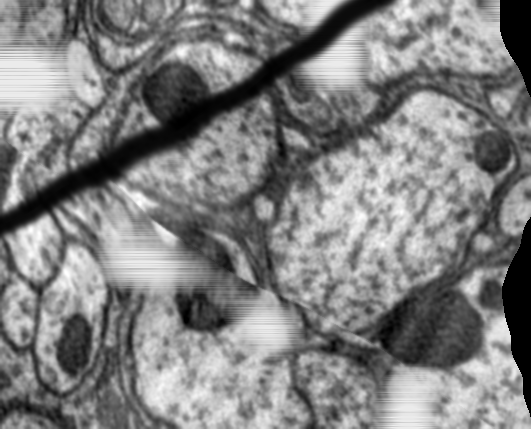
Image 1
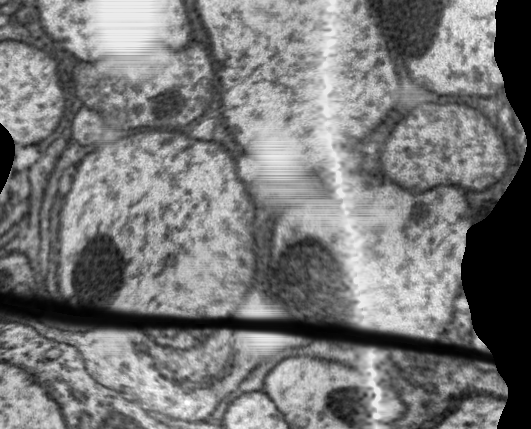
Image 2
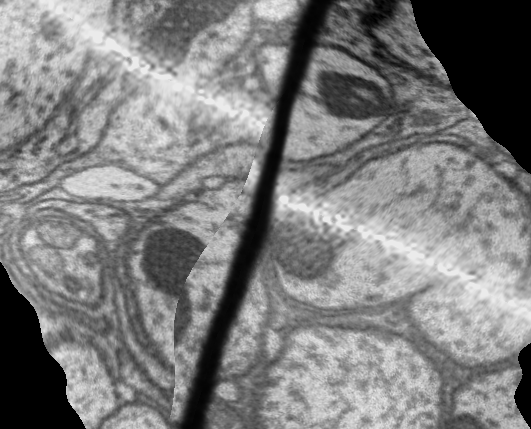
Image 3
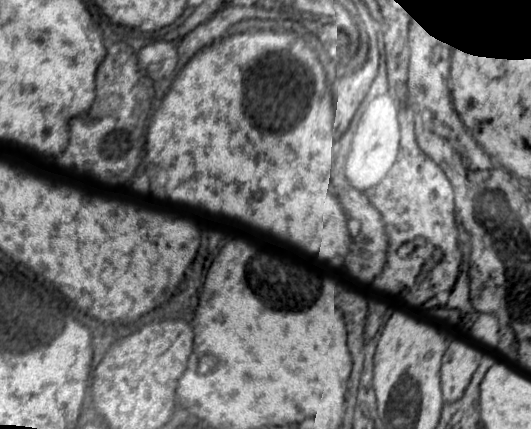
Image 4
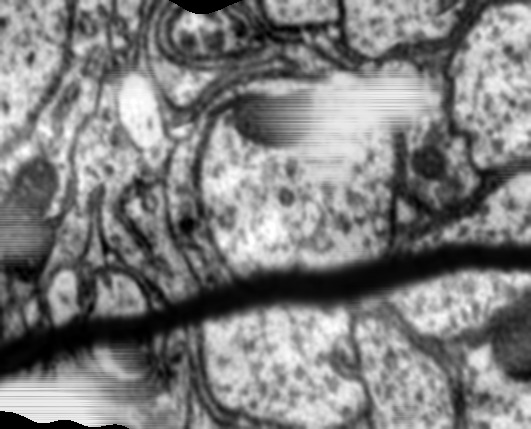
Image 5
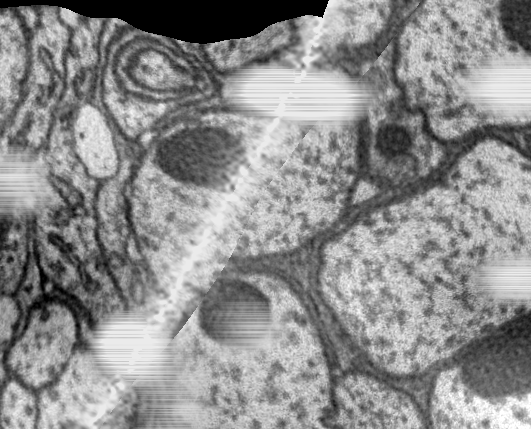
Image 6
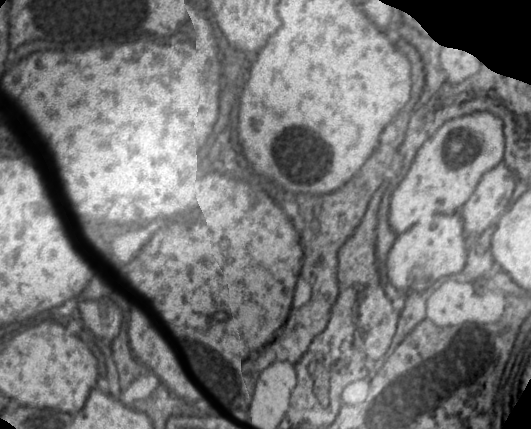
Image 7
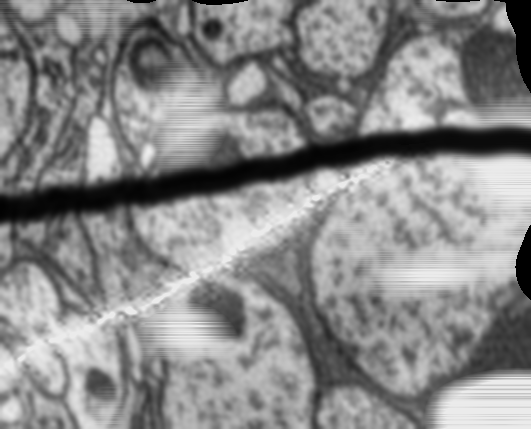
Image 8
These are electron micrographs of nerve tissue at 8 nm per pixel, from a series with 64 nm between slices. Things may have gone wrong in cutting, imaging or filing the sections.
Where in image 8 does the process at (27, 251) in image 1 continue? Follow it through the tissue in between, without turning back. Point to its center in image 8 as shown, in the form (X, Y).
(29, 299)

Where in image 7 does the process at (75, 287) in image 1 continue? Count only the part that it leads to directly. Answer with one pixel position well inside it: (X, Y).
(443, 176)

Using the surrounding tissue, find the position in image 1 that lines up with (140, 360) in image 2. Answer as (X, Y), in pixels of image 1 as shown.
(49, 136)

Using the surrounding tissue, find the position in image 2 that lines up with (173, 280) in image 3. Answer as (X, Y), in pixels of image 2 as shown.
(94, 252)

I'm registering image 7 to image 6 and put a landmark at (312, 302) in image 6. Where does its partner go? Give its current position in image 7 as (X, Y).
(226, 120)

